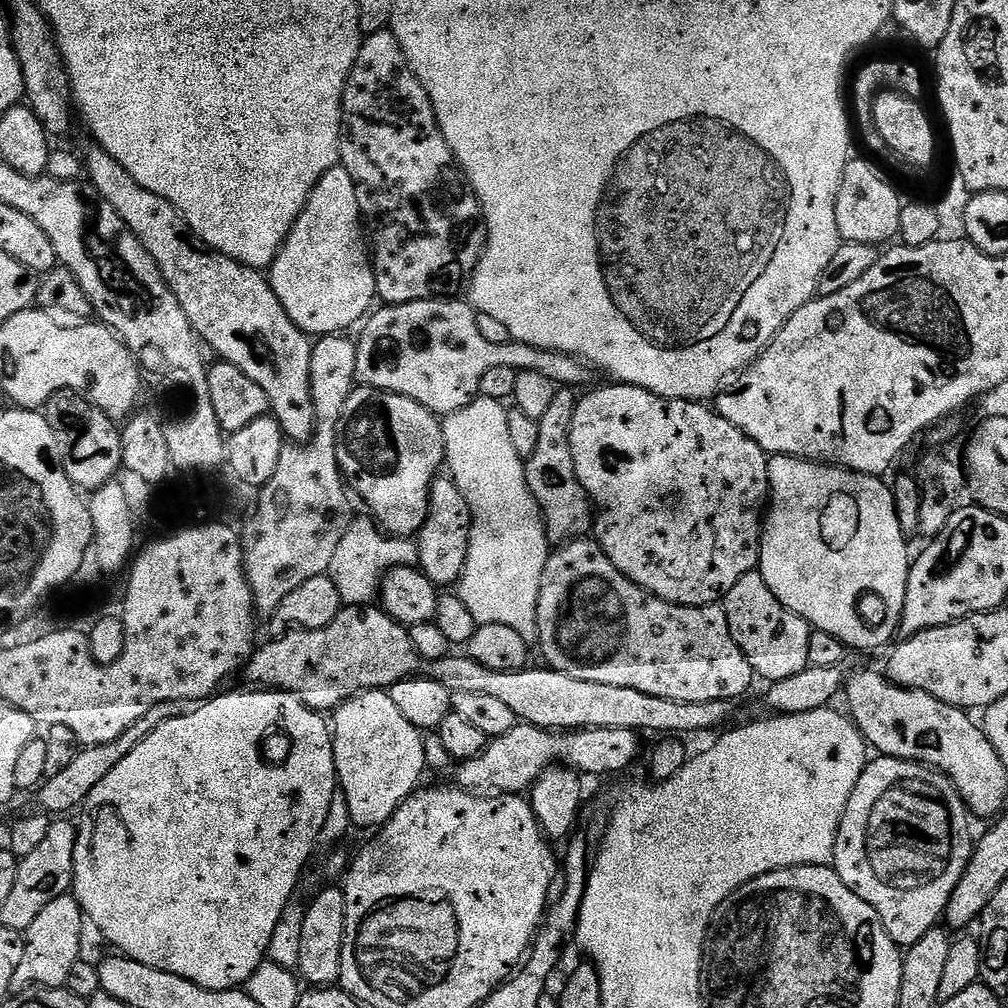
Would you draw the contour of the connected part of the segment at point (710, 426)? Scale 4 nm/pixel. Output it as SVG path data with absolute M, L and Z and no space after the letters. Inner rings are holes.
M612 382L612 383L609 383L609 385L610 385L610 386L609 386L609 388L596 388L596 387L593 387L593 388L592 388L592 389L591 389L591 390L588 390L588 391L592 391L592 390L593 390L593 392L588 392L588 393L586 393L586 394L585 394L585 396L583 396L583 395L581 395L581 396L580 396L580 397L579 397L579 400L578 400L578 401L577 401L577 404L576 404L576 409L575 409L575 410L574 410L574 422L573 422L573 423L572 423L572 426L571 426L571 432L570 432L570 442L569 442L569 443L568 443L568 445L569 445L569 446L570 446L570 450L571 450L571 451L572 451L572 453L573 453L573 454L574 454L574 464L575 464L575 466L576 466L576 473L577 473L577 474L578 474L578 478L579 478L579 479L580 479L580 481L581 481L581 482L582 482L582 486L583 486L583 487L584 487L584 489L586 489L586 491L587 491L587 492L588 492L588 494L589 494L589 496L591 496L591 498L592 498L592 503L593 503L593 505L595 505L595 507L596 507L596 509L595 509L595 512L594 512L594 539L595 539L595 541L596 541L596 542L597 542L597 543L598 543L598 544L599 544L599 545L600 545L600 548L601 548L601 550L603 550L603 551L604 551L604 552L605 552L605 554L606 554L606 558L608 558L608 559L609 559L609 560L610 560L610 562L612 562L612 563L613 563L613 564L614 564L614 566L616 566L616 567L617 567L617 568L618 568L618 570L620 570L620 571L621 571L621 572L622 572L622 574L624 574L624 575L625 575L625 576L626 576L626 578L628 578L628 579L630 579L630 580L631 580L631 581L632 581L632 582L634 582L634 583L637 583L637 584L638 584L638 586L640 586L640 587L642 587L642 588L644 588L644 589L645 589L645 590L646 590L646 591L650 591L650 592L652 592L652 593L653 593L653 594L654 594L654 595L656 595L656 596L657 596L657 597L658 597L658 598L660 598L660 599L661 599L661 600L666 600L666 601L668 601L668 602L670 602L670 603L672 603L672 604L680 604L680 605L681 605L681 606L682 606L682 607L705 607L705 606L707 606L707 605L708 605L708 604L720 604L720 603L721 603L721 601L723 601L723 598L724 598L724 596L725 596L725 595L726 595L726 594L730 594L730 590L734 590L734 586L738 586L738 582L739 582L739 581L740 581L740 579L742 579L742 577L744 577L744 576L745 576L745 575L746 575L746 574L750 574L750 573L751 573L751 572L755 572L755 571L757 571L757 568L758 568L758 565L759 565L759 562L760 562L760 533L761 533L761 531L762 531L762 517L763 517L763 516L764 516L764 515L765 515L765 512L766 512L766 505L767 505L767 504L768 504L768 503L769 503L769 500L770 500L770 485L769 485L769 482L768 482L768 461L769 461L769 459L770 459L770 456L769 456L769 453L766 453L766 452L764 452L764 451L763 451L763 450L761 450L761 449L760 449L760 448L759 448L759 446L758 446L758 445L757 445L757 444L756 444L756 443L754 443L754 441L752 441L752 440L751 440L751 439L750 439L750 438L749 438L749 436L747 436L747 435L746 435L746 434L742 434L742 430L741 430L741 429L740 429L740 428L736 428L736 427L735 427L735 426L733 426L733 425L732 425L732 424L731 424L731 423L730 423L730 422L726 422L726 418L722 418L722 417L721 417L721 416L720 416L720 413L719 413L719 412L717 412L717 411L715 411L715 410L713 410L713 409L712 409L712 408L711 408L711 407L708 407L708 406L705 406L705 405L704 405L704 404L703 404L703 403L700 403L700 402L693 402L693 401L690 401L690 400L666 400L666 399L664 399L664 397L663 397L663 396L656 396L656 395L654 395L654 393L652 393L652 392L648 392L648 391L646 391L646 390L645 390L645 388L635 388L635 387L634 387L634 385L633 385L633 384L622 384L622 383L619 383L619 382Z

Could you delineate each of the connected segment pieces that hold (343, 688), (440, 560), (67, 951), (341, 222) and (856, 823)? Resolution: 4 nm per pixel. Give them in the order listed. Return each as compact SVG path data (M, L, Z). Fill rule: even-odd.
M344 606L330 622L330 626L313 632L293 630L287 636L269 639L269 644L261 643L253 652L246 665L249 685L263 686L268 690L294 692L304 703L324 714L340 707L344 701L360 692L388 690L393 684L415 676L421 671L422 661L414 650L411 631L389 616L380 606Z
M451 475L437 476L428 499L428 517L420 527L415 541L418 567L426 578L430 578L432 584L452 586L459 581L470 550L471 529L472 506L468 502L468 495L458 487Z
M75 895L59 896L30 922L28 931L23 933L24 953L22 962L14 974L12 992L23 994L33 988L64 988L70 978L70 970L76 960L81 959L80 947L84 944L84 909Z
M348 172L322 174L272 263L270 283L286 314L312 338L347 333L351 323L377 303L376 275L360 215L358 188Z
M877 755L875 758L869 759L862 778L858 778L858 786L854 786L854 790L850 794L850 802L846 802L846 810L840 819L840 829L836 835L836 849L831 863L842 878L842 882L846 882L846 886L850 886L850 890L854 890L854 894L858 894L858 898L862 898L862 902L874 906L878 918L882 918L882 926L886 926L886 934L890 934L892 941L901 949L912 948L914 942L918 942L918 938L923 938L930 929L941 923L943 914L948 909L948 900L954 894L974 851L971 819L973 820L973 817L969 813L968 806L960 797L959 790L952 784L952 779L942 772L937 772L935 768L928 767L927 764L915 760L899 760L893 756Z

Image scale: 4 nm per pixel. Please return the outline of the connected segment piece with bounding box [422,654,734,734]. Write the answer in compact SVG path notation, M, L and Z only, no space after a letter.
M449 654L440 660L430 660L423 665L423 675L431 680L442 682L454 694L466 692L468 694L487 694L498 698L510 710L514 710L517 721L533 724L535 728L549 730L583 730L585 728L613 728L614 730L634 730L641 734L660 732L656 734L684 734L680 732L712 732L715 728L723 729L732 716L733 701L715 700L714 702L686 702L672 701L670 698L654 697L639 690L628 689L626 686L603 685L601 682L588 682L579 678L572 678L568 674L556 672L549 666L542 668L526 667L521 672L499 672L490 670L490 666L482 666L474 662L471 656Z

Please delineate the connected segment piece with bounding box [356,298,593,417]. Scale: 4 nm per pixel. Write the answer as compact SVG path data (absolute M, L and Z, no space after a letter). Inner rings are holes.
M433 298L415 300L409 304L389 304L380 306L372 312L372 317L365 332L358 336L358 366L356 378L361 385L370 388L383 388L386 392L396 392L411 400L416 400L422 407L441 417L462 410L480 396L482 374L494 370L494 366L510 366L517 372L537 372L550 378L560 388L579 389L579 384L593 383L593 369L579 356L565 352L549 352L547 348L535 348L529 344L511 342L494 345L482 338L478 330L477 311L471 304L460 298Z

